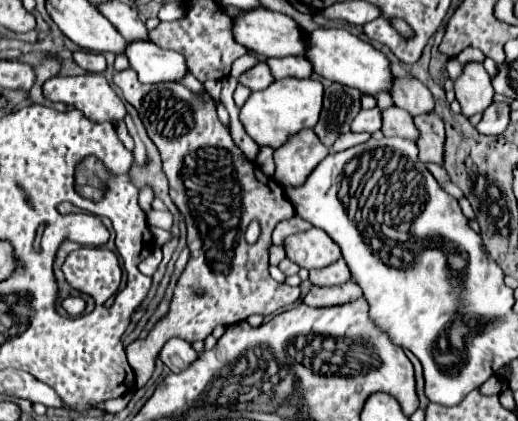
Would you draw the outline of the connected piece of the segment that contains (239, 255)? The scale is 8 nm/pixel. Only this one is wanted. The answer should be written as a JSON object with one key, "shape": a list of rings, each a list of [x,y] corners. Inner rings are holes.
{"shape":[[[126,69],[114,75],[114,83],[122,89],[124,99],[138,111],[148,137],[154,141],[154,145],[160,151],[162,157],[162,169],[164,175],[168,177],[170,183],[170,197],[174,205],[180,209],[186,221],[188,229],[188,249],[190,249],[190,259],[186,263],[184,273],[180,275],[174,295],[170,301],[170,311],[154,325],[154,329],[148,333],[146,339],[136,339],[126,347],[128,363],[134,369],[136,375],[136,387],[144,387],[146,381],[154,373],[154,361],[164,347],[164,343],[170,337],[182,337],[190,343],[206,339],[216,325],[234,325],[244,321],[252,313],[260,315],[270,315],[276,309],[282,309],[286,305],[292,305],[296,299],[300,299],[300,289],[276,283],[270,273],[268,273],[268,247],[270,247],[270,235],[276,223],[282,219],[288,219],[294,215],[292,203],[286,199],[284,189],[270,177],[266,177],[254,163],[250,163],[242,151],[234,145],[228,127],[222,125],[222,121],[216,115],[216,101],[208,95],[208,101],[190,89],[186,89],[180,83],[154,83],[154,85],[144,85],[138,81],[138,75],[134,69]],[[250,221],[260,221],[262,225],[262,235],[256,245],[248,245],[244,241],[244,231]],[[214,227],[220,227],[222,231],[222,245],[216,249],[208,249],[204,245],[206,239],[210,239],[210,231]],[[202,287],[204,295],[196,297],[194,289]]]}

